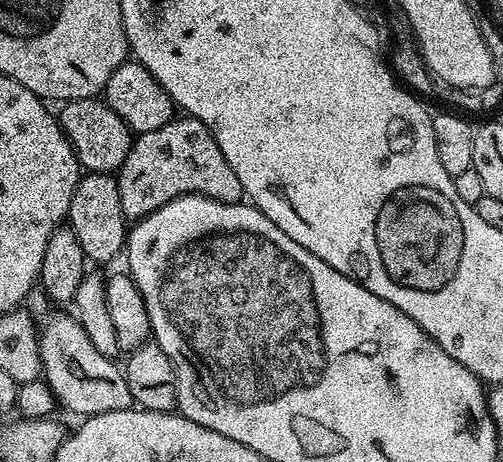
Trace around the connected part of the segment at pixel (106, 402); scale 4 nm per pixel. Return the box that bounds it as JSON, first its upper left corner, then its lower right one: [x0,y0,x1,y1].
[38,313,134,417]

